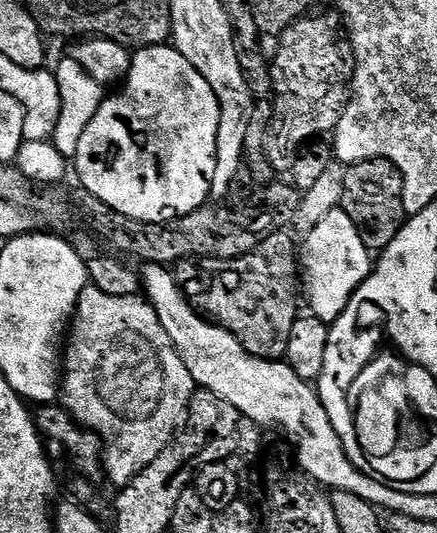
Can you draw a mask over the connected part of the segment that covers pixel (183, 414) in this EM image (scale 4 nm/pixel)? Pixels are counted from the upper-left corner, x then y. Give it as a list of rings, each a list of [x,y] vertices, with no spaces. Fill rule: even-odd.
[[[88,284],[69,323],[65,365],[61,371],[61,405],[80,426],[96,434],[103,444],[102,469],[115,488],[128,486],[156,456],[170,446],[187,420],[187,409],[196,392],[189,368],[175,351],[169,332],[146,297],[109,296]]]

